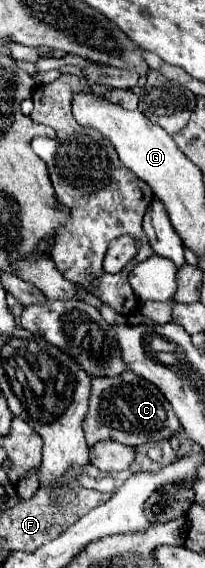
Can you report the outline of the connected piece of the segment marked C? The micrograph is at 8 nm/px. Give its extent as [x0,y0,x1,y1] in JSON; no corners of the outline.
[82,370,180,446]

